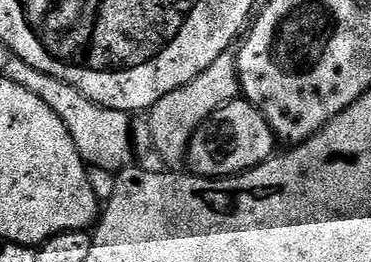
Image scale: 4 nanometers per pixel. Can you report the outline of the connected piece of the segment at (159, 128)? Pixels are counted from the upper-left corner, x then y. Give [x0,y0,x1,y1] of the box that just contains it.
[149,53,239,163]

